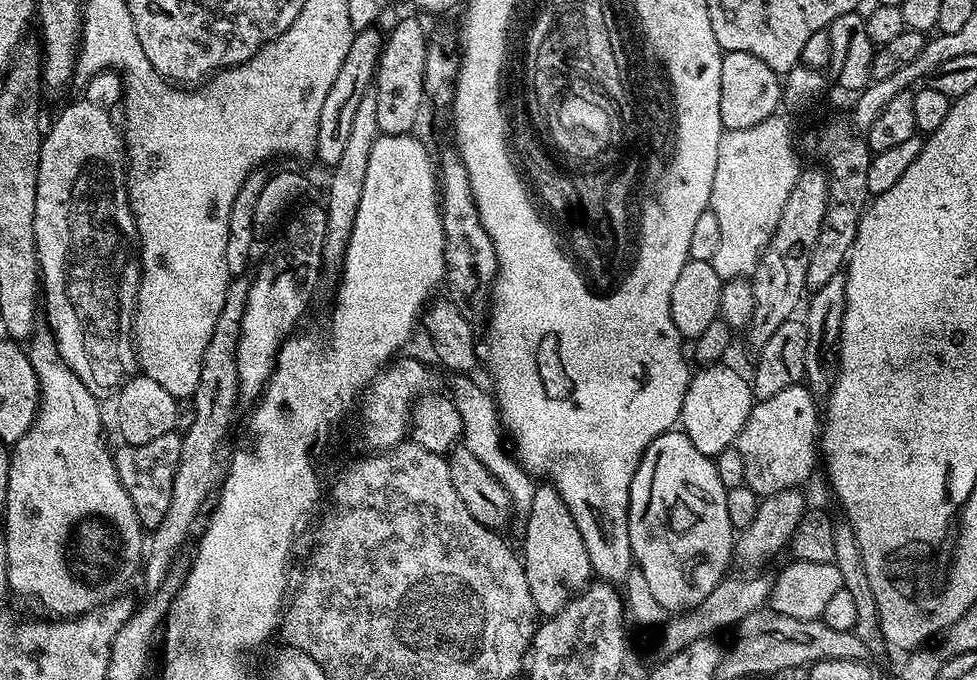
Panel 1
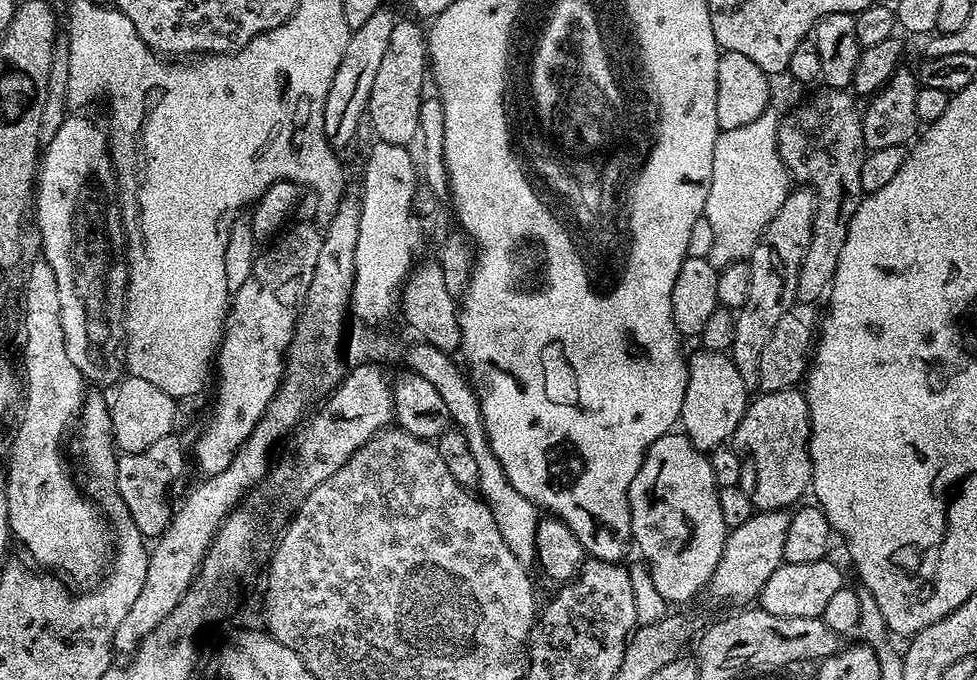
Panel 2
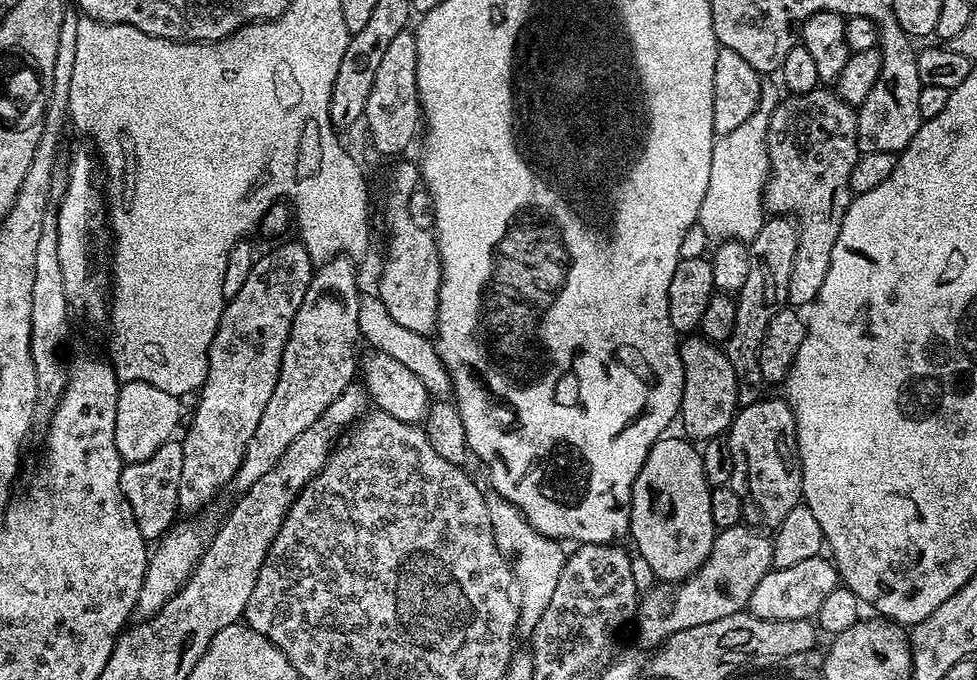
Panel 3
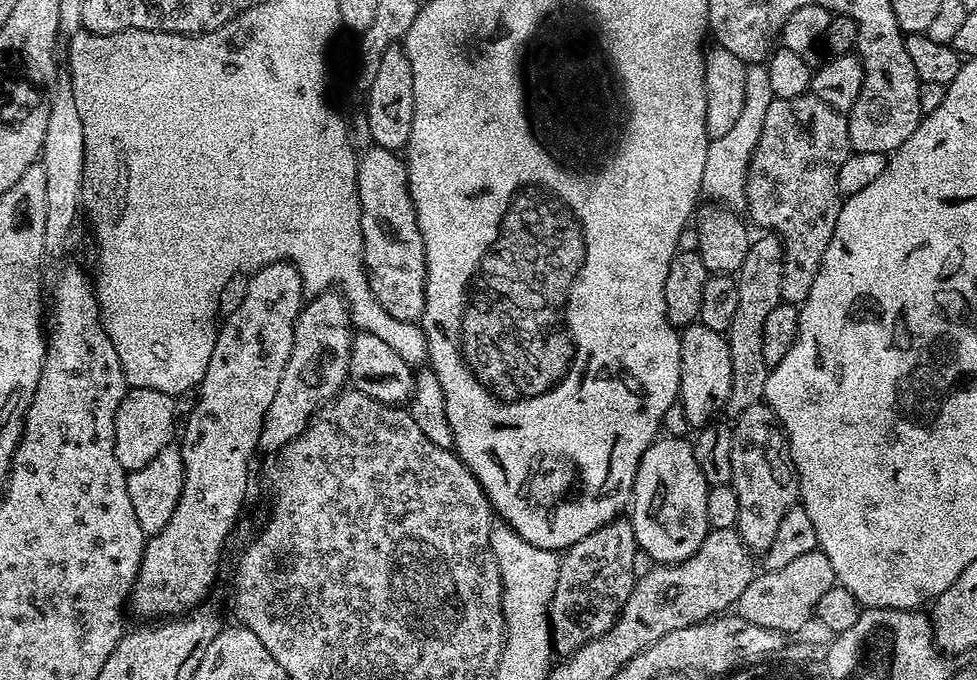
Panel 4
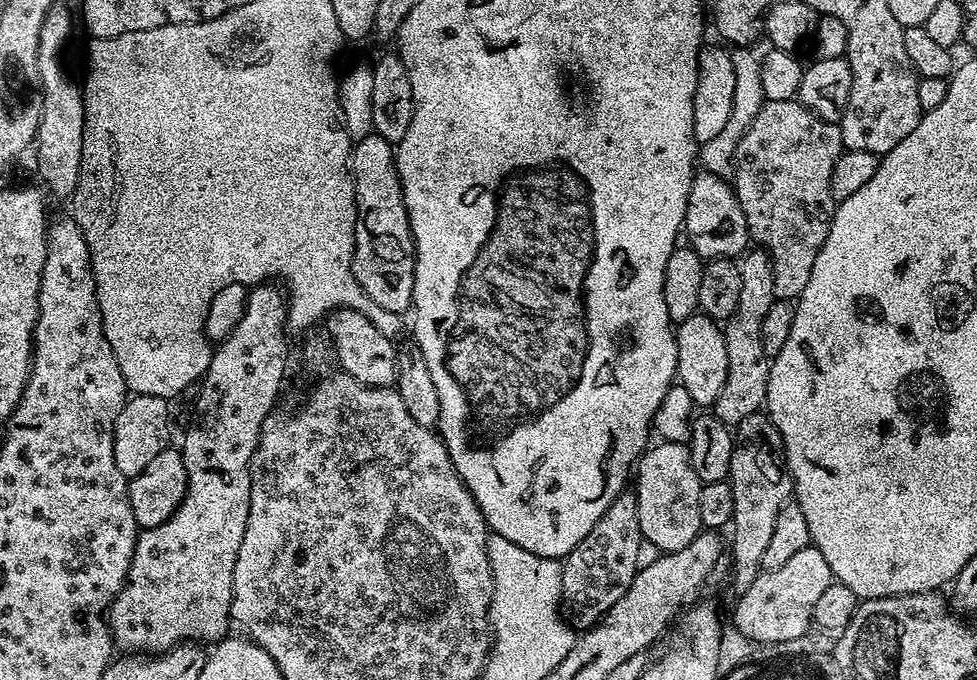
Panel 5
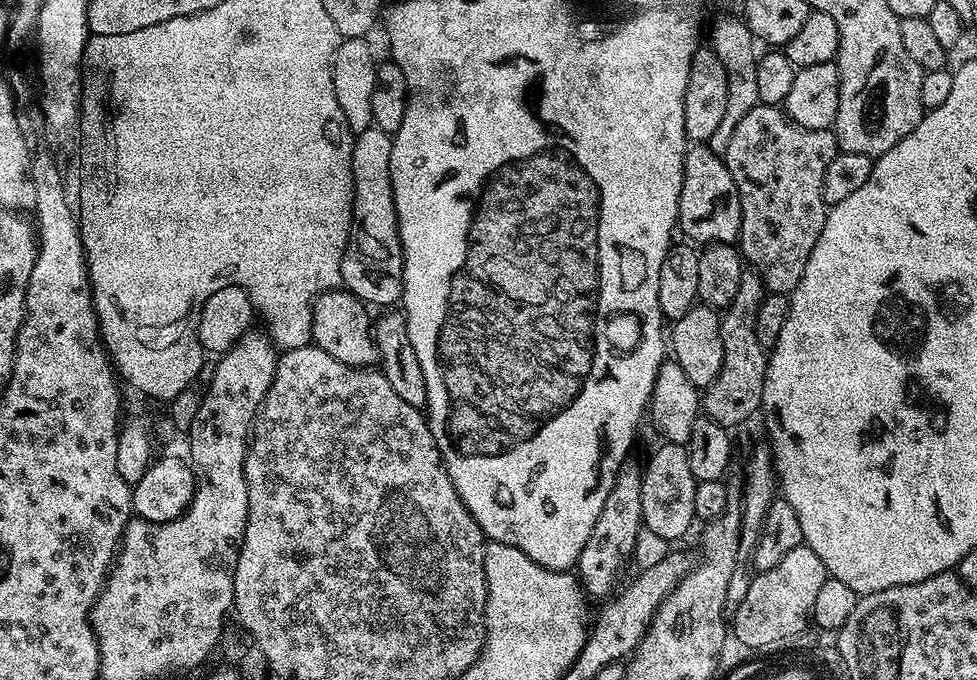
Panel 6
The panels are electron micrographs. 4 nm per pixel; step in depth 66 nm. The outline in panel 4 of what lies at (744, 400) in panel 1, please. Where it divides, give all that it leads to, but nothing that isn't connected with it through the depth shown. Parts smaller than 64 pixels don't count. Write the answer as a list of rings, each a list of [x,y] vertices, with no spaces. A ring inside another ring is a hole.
[[[699,322],[688,325],[680,332],[680,395],[678,397],[680,409],[686,414],[688,425],[705,426],[712,424],[719,417],[716,415],[727,409],[731,385],[732,363],[730,362],[730,346],[727,335],[718,330],[710,330],[710,326]]]

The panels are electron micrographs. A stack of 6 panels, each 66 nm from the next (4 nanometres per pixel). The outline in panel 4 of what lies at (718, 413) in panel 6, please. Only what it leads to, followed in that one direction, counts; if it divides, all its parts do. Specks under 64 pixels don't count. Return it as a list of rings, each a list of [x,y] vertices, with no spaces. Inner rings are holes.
[[[760,234],[748,247],[746,262],[742,262],[736,289],[738,290],[738,310],[734,314],[734,322],[730,322],[727,330],[730,346],[730,362],[732,363],[732,385],[727,411],[739,414],[752,404],[759,404],[764,399],[764,387],[770,366],[762,358],[762,325],[766,322],[770,310],[778,306],[780,287],[782,286],[782,266],[784,265],[784,248],[780,239],[774,234]]]

